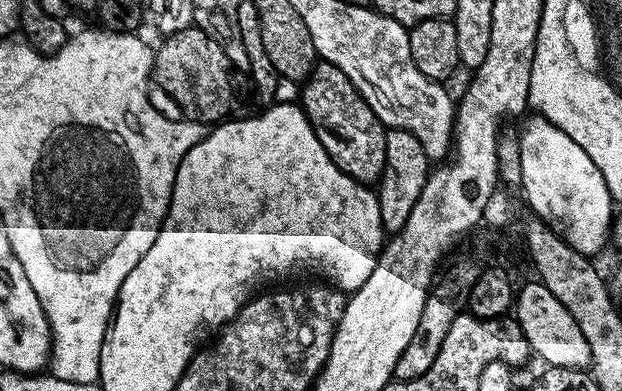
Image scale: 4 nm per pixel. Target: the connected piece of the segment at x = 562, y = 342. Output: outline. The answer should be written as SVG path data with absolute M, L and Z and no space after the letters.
M539 281L528 283L519 288L514 299L514 318L520 322L522 333L526 337L529 348L536 351L545 359L548 367L571 367L584 369L591 364L592 354L590 345L586 345L586 337L582 337L582 329L578 329L578 321L570 317L566 305L546 289L546 285Z

